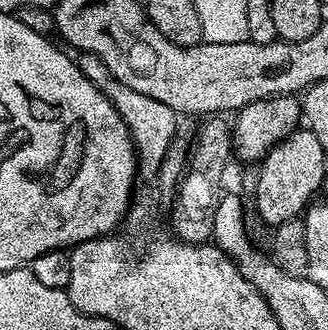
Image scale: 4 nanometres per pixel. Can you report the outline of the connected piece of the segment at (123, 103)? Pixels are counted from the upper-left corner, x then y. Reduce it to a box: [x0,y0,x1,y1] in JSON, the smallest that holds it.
[76,53,176,179]

